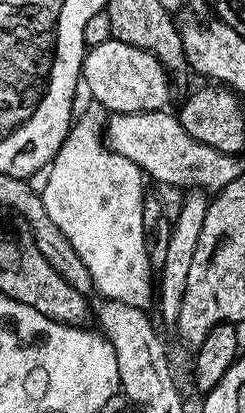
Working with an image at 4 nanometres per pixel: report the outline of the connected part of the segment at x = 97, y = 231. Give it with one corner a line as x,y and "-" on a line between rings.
90,106
83,113
78,113
72,123
71,132
65,138
61,150
46,169
47,181
41,187
43,205
53,218
57,230
69,238
73,250
85,262
89,270
92,289
100,297
108,300
120,300
129,306
141,309
148,307
147,302
153,298
153,271
149,262
149,255
145,250
145,234
142,226
142,208
145,199
143,180
145,173
136,164
129,162
121,154
107,147
104,140
105,112
98,106

